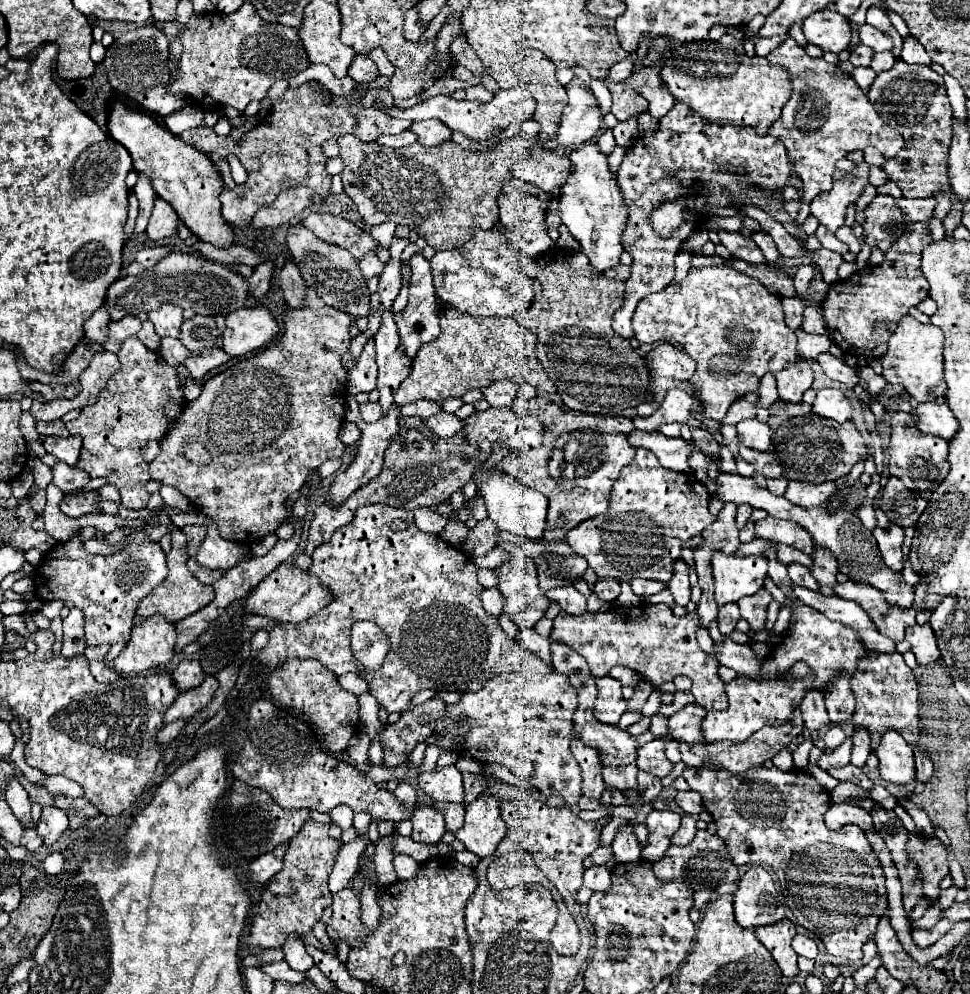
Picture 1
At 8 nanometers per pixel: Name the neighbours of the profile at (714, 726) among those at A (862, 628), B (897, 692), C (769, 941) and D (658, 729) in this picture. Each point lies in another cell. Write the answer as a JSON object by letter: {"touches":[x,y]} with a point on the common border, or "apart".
{"A":{"touches":[837,621]},"B":{"touches":[857,663]},"C":"apart","D":"apart"}

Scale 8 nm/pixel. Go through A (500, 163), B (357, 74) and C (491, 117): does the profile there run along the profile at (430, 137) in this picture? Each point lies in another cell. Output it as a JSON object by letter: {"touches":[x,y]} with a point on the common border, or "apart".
{"A":{"touches":[434,145]},"B":"apart","C":{"touches":[437,119]}}

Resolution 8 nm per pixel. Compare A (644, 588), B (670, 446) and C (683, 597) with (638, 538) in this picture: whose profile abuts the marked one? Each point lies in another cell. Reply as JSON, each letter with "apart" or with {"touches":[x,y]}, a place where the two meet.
{"A":{"touches":[647,579]},"B":{"touches":[659,462]},"C":{"touches":[673,568]}}

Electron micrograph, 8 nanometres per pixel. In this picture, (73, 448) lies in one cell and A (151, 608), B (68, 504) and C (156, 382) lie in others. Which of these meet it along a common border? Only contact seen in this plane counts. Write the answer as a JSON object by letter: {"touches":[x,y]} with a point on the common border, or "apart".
{"A":"apart","B":"apart","C":{"touches":[81,446]}}

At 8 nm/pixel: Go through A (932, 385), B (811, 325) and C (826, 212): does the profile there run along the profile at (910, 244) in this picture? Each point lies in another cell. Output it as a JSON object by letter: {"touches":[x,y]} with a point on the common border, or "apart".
{"A":{"touches":[891,334]},"B":{"touches":[822,318]},"C":"apart"}

